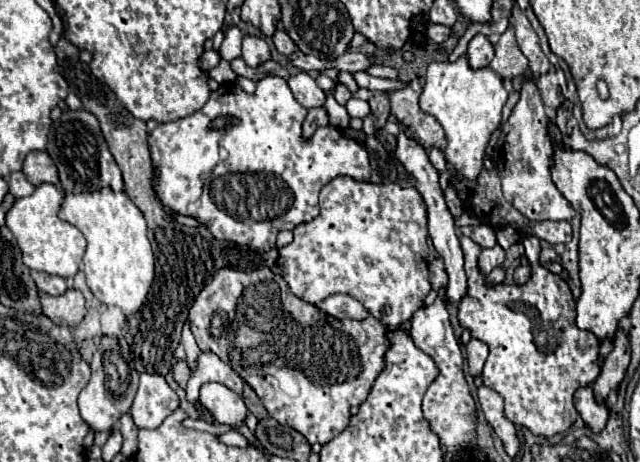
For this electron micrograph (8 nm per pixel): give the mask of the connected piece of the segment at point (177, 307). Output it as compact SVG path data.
M65 37L59 39L55 47L55 55L59 61L59 69L69 83L69 89L81 99L83 107L91 111L99 123L101 131L105 135L105 141L109 145L109 151L113 153L121 173L123 173L123 183L125 183L125 193L131 197L131 201L141 209L141 213L147 219L149 227L149 241L155 253L155 279L149 289L149 297L145 305L133 315L127 317L127 331L125 339L129 343L131 359L137 369L137 373L161 373L167 377L171 369L171 359L175 357L175 349L181 343L181 329L187 321L187 313L197 297L197 293L203 289L205 279L207 279L207 265L209 265L209 279L215 271L215 267L237 267L239 271L253 271L257 267L267 265L265 253L251 251L249 247L235 247L221 243L213 239L213 235L205 227L185 227L175 223L175 219L163 209L161 201L155 197L153 191L153 179L155 179L155 169L149 153L149 143L147 143L147 127L145 121L133 117L115 97L115 93L107 85L97 85L97 79L91 75L89 67L81 63L79 59L79 49L71 45Z

